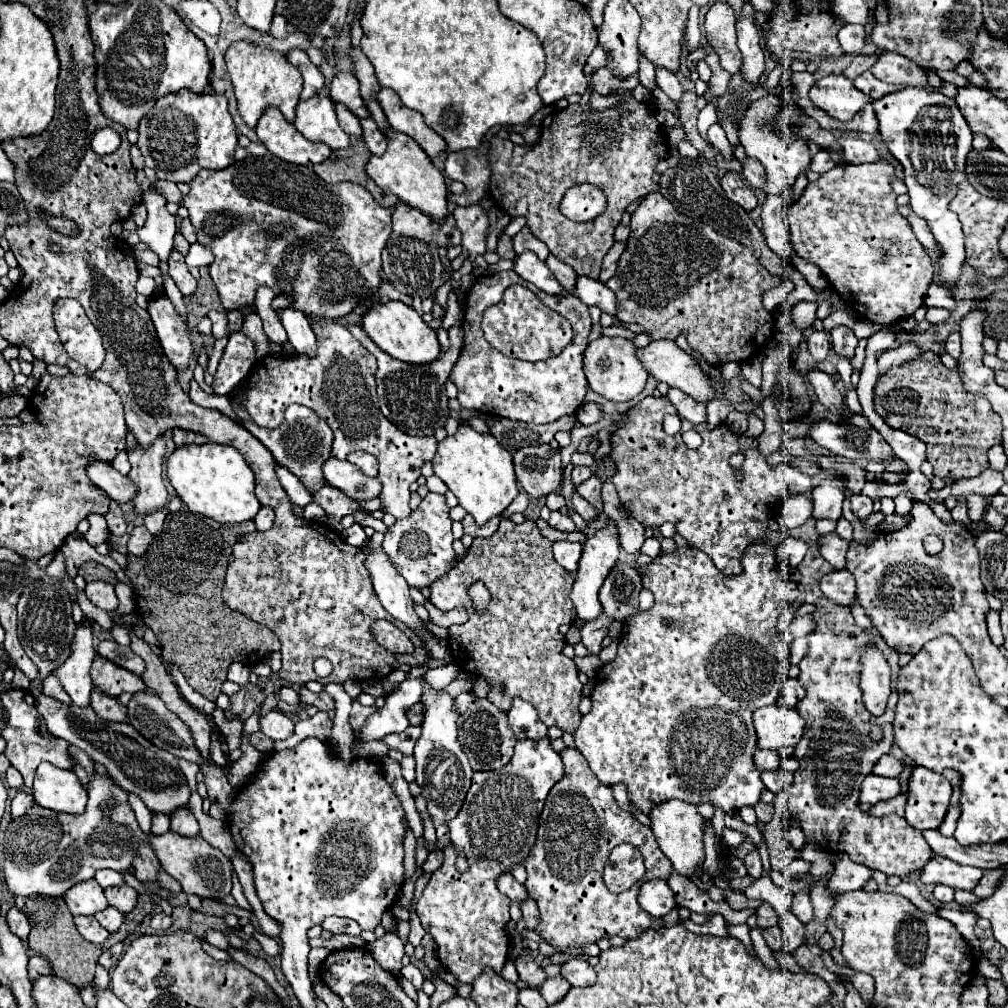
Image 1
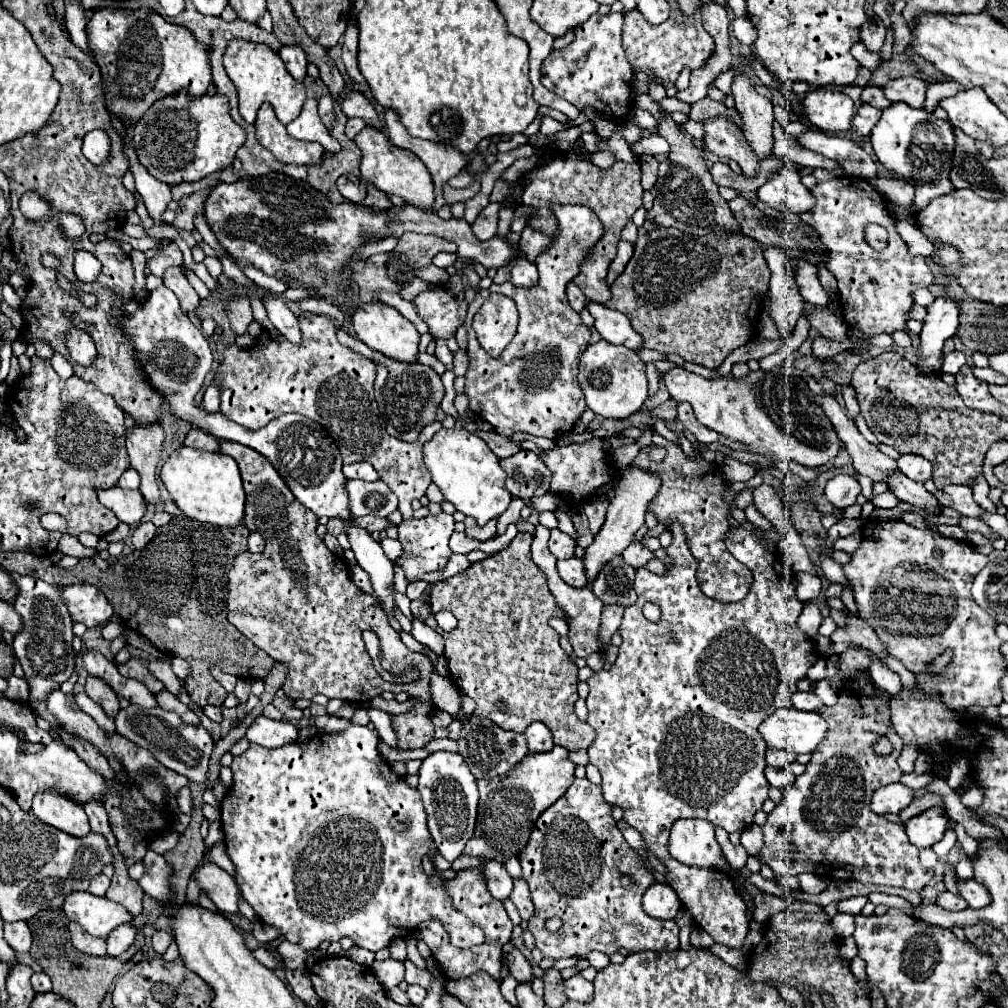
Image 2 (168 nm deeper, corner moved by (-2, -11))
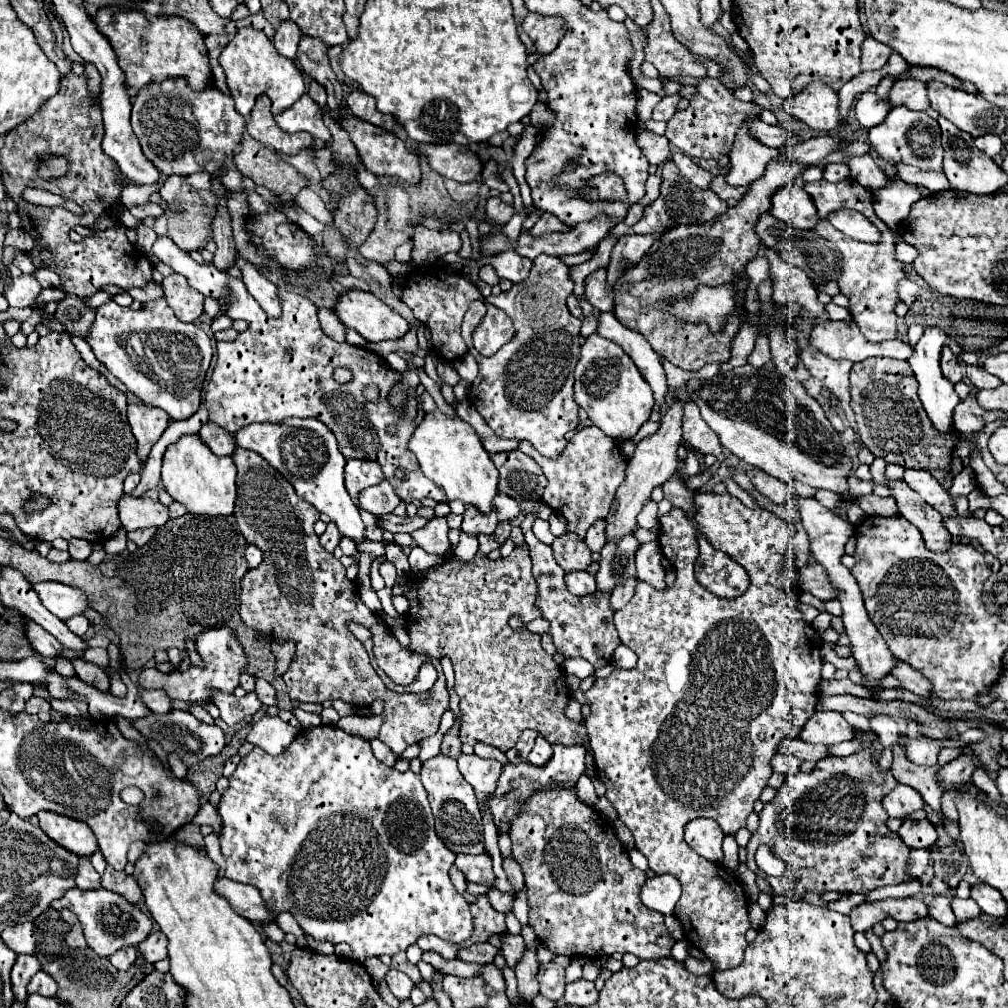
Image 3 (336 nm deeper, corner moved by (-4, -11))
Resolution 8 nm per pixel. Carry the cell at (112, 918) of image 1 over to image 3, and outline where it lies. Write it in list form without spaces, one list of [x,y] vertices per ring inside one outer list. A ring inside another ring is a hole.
[[[126,947],[118,953],[114,953],[110,957],[110,963],[118,969],[118,971],[128,971],[134,963],[136,963],[136,949],[134,947]]]

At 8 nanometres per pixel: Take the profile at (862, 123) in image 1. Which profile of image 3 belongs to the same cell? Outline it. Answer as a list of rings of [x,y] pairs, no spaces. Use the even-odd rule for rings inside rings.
[[[866,91],[858,97],[854,109],[856,109],[856,119],[860,121],[860,125],[870,129],[870,127],[878,125],[882,119],[886,119],[892,105],[884,99],[880,99],[874,91]]]

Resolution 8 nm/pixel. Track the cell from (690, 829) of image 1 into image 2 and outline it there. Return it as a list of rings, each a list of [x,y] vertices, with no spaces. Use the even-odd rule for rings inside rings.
[[[680,819],[670,829],[668,839],[670,855],[694,867],[726,869],[722,861],[722,849],[714,837],[714,825],[704,819]]]

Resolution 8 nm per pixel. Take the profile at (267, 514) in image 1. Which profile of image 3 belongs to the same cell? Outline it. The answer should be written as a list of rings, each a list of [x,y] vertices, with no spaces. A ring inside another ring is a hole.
[[[248,545],[246,547],[246,561],[248,561],[248,567],[254,569],[258,563],[262,563],[262,551],[256,545]]]

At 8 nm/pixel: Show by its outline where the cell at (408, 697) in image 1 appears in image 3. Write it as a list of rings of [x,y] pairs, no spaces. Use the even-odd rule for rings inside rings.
[[[320,725],[312,729],[304,729],[290,747],[280,755],[266,755],[260,747],[254,747],[250,755],[246,755],[236,771],[230,777],[230,787],[222,793],[218,803],[218,813],[222,817],[222,855],[226,857],[226,877],[236,883],[246,883],[256,887],[264,901],[268,903],[268,909],[274,915],[280,915],[282,911],[290,911],[304,933],[312,935],[318,941],[330,941],[330,943],[348,943],[354,955],[354,961],[364,963],[368,957],[380,957],[380,955],[396,955],[400,951],[406,951],[410,945],[418,941],[422,935],[438,935],[452,943],[464,943],[468,937],[472,937],[472,915],[470,905],[464,899],[462,893],[458,893],[448,877],[448,869],[452,867],[456,855],[446,849],[446,845],[438,839],[434,831],[434,817],[428,805],[426,789],[420,781],[420,775],[412,773],[410,769],[400,773],[392,767],[386,767],[380,763],[370,749],[370,741],[362,739],[358,735],[350,735],[334,725]]]

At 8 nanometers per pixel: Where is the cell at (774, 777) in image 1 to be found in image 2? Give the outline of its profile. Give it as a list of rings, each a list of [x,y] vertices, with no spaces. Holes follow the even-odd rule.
[[[768,767],[766,769],[766,779],[772,787],[778,787],[778,789],[786,789],[788,785],[792,785],[794,777],[788,773],[788,771],[782,771],[782,769],[774,769],[774,767]]]

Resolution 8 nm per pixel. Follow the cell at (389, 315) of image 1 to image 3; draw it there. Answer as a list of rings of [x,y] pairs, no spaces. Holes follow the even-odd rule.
[[[348,289],[338,295],[334,311],[348,329],[358,331],[370,343],[400,339],[408,333],[408,321],[376,295],[366,291]]]

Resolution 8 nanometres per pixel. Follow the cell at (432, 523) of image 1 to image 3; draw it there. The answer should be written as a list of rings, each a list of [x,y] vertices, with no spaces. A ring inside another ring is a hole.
[[[434,517],[426,527],[412,533],[416,545],[434,555],[444,555],[450,547],[448,541],[448,523],[442,517]]]

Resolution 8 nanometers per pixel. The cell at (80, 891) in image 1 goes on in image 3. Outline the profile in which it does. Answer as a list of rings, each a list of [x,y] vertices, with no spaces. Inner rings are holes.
[[[74,887],[74,889],[68,889],[66,895],[58,899],[58,903],[70,909],[72,913],[76,913],[88,947],[100,957],[110,957],[118,949],[136,947],[140,941],[144,941],[150,935],[150,929],[152,929],[150,917],[114,891],[106,891],[106,889],[82,891]]]

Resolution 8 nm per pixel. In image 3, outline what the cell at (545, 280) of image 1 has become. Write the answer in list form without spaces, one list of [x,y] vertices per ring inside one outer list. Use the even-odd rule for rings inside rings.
[[[508,249],[504,253],[496,253],[494,257],[488,257],[486,263],[490,267],[494,267],[494,271],[500,279],[508,279],[512,283],[522,283],[528,277],[530,267],[532,267],[530,259],[514,253],[512,249]]]

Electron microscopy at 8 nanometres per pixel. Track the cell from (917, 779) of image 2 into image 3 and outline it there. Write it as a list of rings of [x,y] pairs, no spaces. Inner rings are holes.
[[[960,755],[958,759],[950,761],[948,765],[944,765],[938,771],[938,779],[940,779],[942,789],[950,789],[950,787],[954,787],[958,783],[970,781],[972,773],[978,767],[984,767],[984,765],[982,765],[982,761],[976,755]]]

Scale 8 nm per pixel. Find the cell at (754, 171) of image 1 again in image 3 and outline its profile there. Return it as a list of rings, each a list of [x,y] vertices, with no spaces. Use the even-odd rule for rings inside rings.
[[[702,77],[696,85],[696,93],[690,99],[688,109],[676,111],[674,117],[666,123],[664,135],[672,145],[676,145],[684,155],[692,159],[720,159],[732,151],[732,143],[736,131],[742,127],[742,121],[750,117],[750,113],[762,113],[764,107],[758,103],[738,101],[718,79]]]

